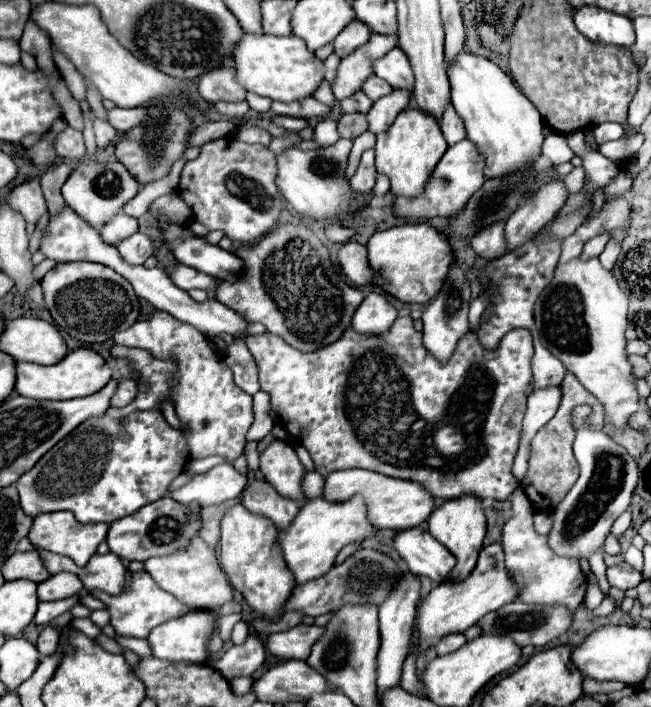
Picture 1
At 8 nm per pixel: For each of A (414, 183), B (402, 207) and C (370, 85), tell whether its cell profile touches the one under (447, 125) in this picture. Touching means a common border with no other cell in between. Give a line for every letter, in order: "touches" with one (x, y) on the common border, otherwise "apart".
A: touches (442, 132)
B: touches (458, 141)
C: apart

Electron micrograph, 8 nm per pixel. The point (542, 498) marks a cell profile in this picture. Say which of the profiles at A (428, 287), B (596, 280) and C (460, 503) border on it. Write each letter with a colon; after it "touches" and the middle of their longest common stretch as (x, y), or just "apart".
A: apart
B: touches (593, 395)
C: apart

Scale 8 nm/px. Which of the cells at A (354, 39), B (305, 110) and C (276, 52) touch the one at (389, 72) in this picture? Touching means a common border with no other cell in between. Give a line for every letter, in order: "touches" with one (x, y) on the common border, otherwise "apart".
A: apart
B: apart
C: apart

